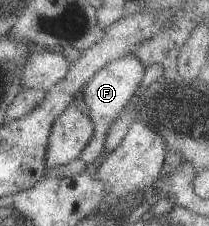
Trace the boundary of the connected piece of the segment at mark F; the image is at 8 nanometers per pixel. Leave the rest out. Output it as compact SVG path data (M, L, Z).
M135 53L127 54L119 59L105 64L93 77L84 85L80 97L85 101L90 113L87 114L94 125L93 137L81 151L79 156L87 165L94 163L96 157L104 150L105 138L109 128L119 117L119 113L126 107L138 89L139 83L145 75L146 65L136 56Z

